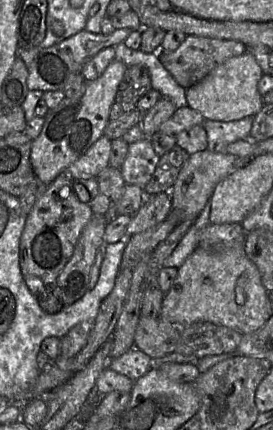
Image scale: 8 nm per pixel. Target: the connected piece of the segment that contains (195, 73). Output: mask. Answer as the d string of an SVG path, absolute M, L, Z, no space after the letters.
M187 35L179 47L171 52L159 51L159 59L175 81L187 89L203 80L215 67L230 57L239 56L248 50L240 41L216 39L195 35Z

